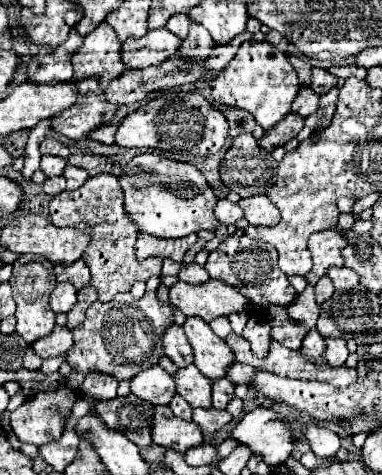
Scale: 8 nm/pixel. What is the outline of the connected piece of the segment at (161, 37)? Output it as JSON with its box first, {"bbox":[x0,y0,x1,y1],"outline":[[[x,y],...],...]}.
{"bbox":[122,28,182,68],"outline":[[[166,28],[148,30],[140,40],[126,40],[126,44],[122,44],[122,62],[126,68],[146,68],[160,64],[174,56],[180,44],[182,40]]]}

